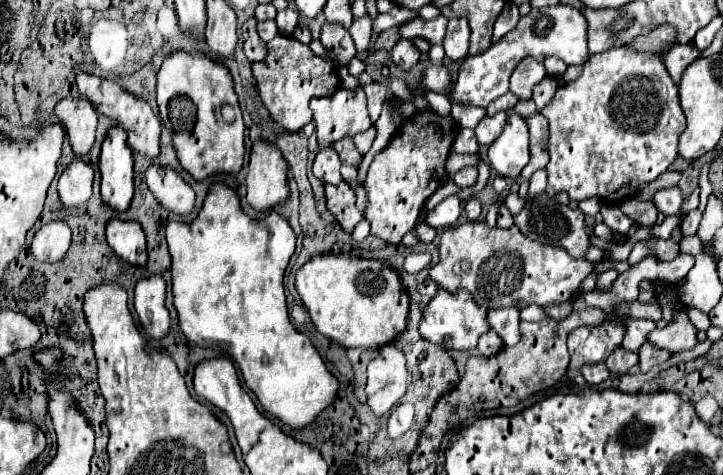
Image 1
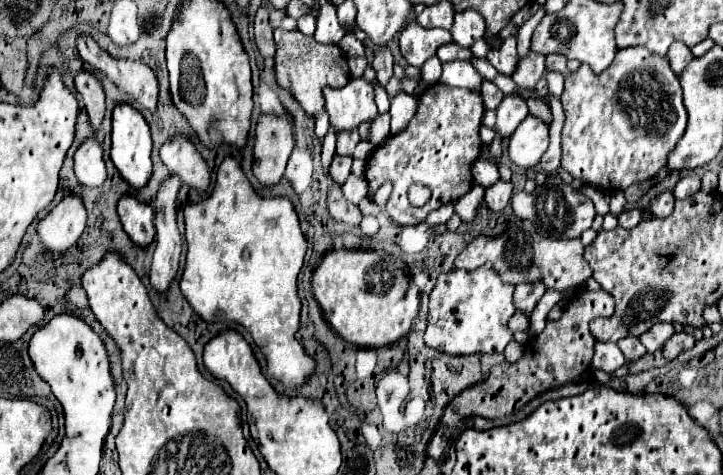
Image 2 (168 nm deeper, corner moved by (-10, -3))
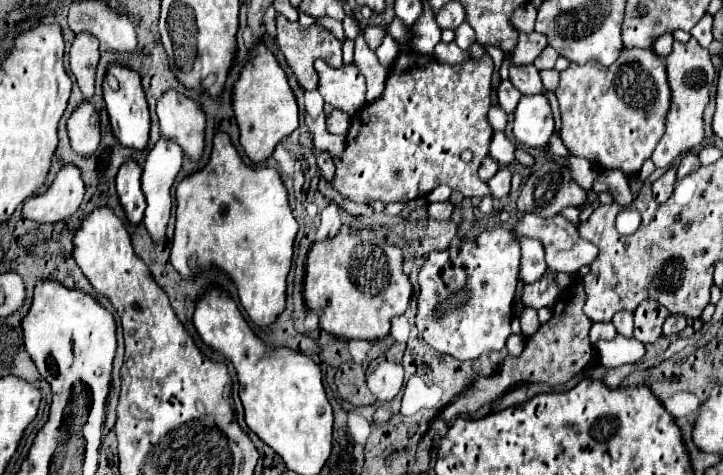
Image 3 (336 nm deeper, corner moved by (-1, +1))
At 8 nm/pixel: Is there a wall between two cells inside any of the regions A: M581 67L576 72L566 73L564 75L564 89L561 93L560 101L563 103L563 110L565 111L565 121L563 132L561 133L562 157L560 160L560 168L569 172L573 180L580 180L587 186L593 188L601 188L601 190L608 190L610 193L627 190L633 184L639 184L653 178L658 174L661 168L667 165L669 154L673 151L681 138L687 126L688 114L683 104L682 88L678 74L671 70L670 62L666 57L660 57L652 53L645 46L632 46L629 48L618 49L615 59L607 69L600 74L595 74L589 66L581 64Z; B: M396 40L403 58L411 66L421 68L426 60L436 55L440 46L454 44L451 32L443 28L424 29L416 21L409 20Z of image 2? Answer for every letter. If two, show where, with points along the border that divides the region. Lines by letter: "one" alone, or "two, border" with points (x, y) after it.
A: one
B: one

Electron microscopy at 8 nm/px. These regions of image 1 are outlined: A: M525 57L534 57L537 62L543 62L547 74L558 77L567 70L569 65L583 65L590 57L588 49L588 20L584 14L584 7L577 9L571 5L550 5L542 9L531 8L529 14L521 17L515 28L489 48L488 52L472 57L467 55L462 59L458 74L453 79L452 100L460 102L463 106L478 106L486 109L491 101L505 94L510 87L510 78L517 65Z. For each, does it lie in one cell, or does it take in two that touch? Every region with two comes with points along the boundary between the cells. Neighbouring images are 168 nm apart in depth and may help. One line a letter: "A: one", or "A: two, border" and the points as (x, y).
A: two, border (543, 61), (547, 56), (556, 56), (568, 65)

